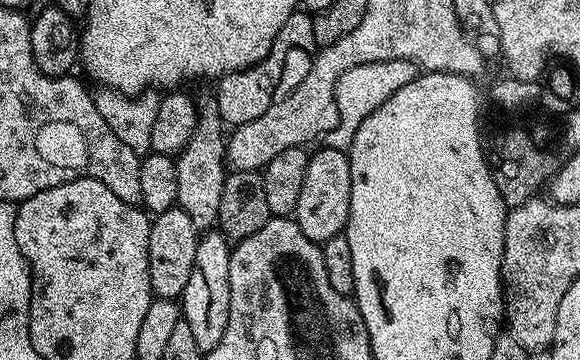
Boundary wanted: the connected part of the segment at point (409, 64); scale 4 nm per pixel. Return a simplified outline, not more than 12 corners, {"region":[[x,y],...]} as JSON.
{"region":[[405,58],[345,70],[328,148],[350,149],[361,122],[421,75]]}

